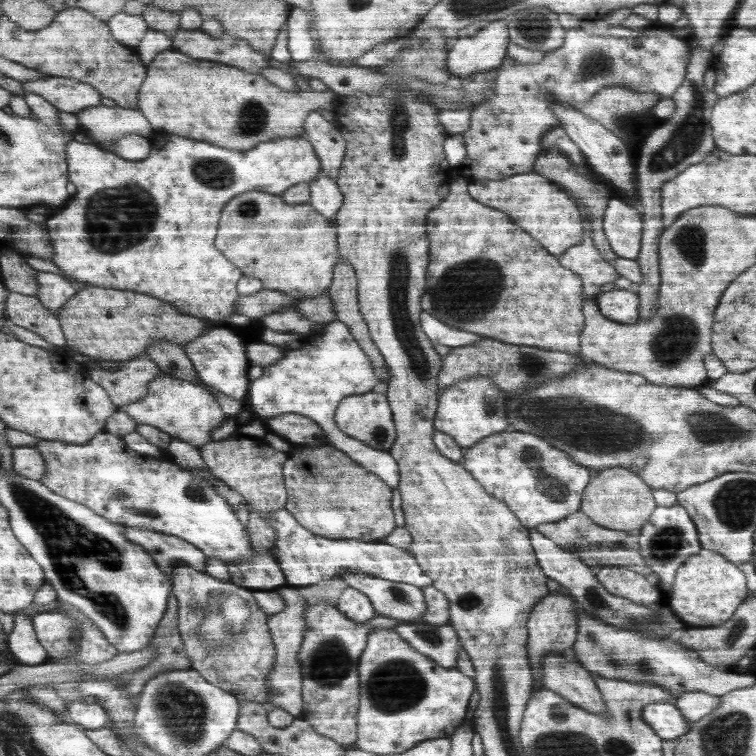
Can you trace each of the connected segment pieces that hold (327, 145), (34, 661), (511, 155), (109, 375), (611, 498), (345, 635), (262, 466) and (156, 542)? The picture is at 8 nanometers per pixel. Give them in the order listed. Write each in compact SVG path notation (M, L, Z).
M312 111L305 117L304 137L312 144L320 159L320 169L332 181L337 181L341 162L345 158L346 139L336 125Z
M24 611L15 614L14 630L8 638L13 654L22 664L40 665L49 663L52 659L40 641L34 617Z
M651 25L647 28L643 28L640 32L644 32L644 34L640 34L640 38L613 38L608 35L590 34L582 28L572 28L570 30L565 30L565 44L561 49L546 53L545 58L537 64L521 64L520 62L515 62L515 60L505 57L501 62L501 66L494 71L495 86L493 87L494 96L492 96L492 100L480 107L474 107L469 112L468 130L462 133L464 144L466 144L466 158L453 168L453 173L462 179L465 179L468 184L470 184L475 181L504 181L506 178L511 178L518 174L527 174L532 171L541 150L542 136L544 136L548 130L552 130L554 126L559 126L556 115L554 115L553 111L549 108L549 105L552 102L568 102L571 106L576 106L579 105L578 102L589 102L590 97L593 97L594 94L598 93L598 90L607 88L607 86L625 86L625 88L634 89L634 91L652 91L652 93L658 93L660 98L672 98L672 95L676 90L684 84L685 75L687 74L686 66L689 66L691 58L690 50L688 50L686 42L682 42L680 38L670 36L670 32L666 30L654 28Z
M146 356L120 361L120 368L116 372L108 372L104 366L87 366L92 378L106 387L110 397L118 405L140 402L148 394L148 382L163 374L158 365Z
M615 467L595 473L593 480L586 486L580 510L600 526L612 530L632 531L642 529L656 508L653 488L645 479L626 468Z
M307 601L306 622L309 623L305 640L298 651L301 663L302 698L304 708L301 717L314 726L314 730L340 746L357 741L357 714L360 700L359 659L366 648L368 634L374 630L388 630L401 622L392 622L390 616L376 615L366 622L352 621L331 602Z
M238 434L227 439L204 443L198 449L204 464L210 471L219 479L226 481L232 489L238 491L250 505L250 520L246 529L249 544L254 550L264 550L264 552L272 550L275 533L273 527L267 522L267 516L270 511L285 507L288 500L283 477L287 453L272 448L265 440Z
M122 525L119 528L125 538L145 548L157 562L158 569L162 569L168 574L179 564L188 565L197 571L204 571L204 567L207 566L210 557L201 548L193 546L185 539L159 534L147 529Z

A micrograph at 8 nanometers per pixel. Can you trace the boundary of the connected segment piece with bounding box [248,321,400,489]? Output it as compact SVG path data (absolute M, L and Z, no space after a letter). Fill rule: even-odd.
M332 321L326 326L321 338L307 342L299 349L287 349L278 362L263 367L262 376L250 385L248 399L253 417L261 422L286 413L296 413L314 420L325 431L326 438L333 447L345 451L351 459L378 476L390 474L388 480L394 482L392 487L396 489L400 478L397 462L394 462L394 468L390 468L386 474L380 472L380 464L382 460L386 460L384 454L388 456L389 452L364 446L362 441L344 434L336 422L337 408L342 400L348 396L368 393L378 382L380 380L374 374L370 356L354 338L353 331L346 327L345 323Z

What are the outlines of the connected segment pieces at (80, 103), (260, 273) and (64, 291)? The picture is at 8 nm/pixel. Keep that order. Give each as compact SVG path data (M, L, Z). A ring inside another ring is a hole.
M66 77L32 80L24 83L23 88L26 92L44 96L43 98L54 104L61 112L71 114L103 106L105 98L98 87Z
M250 190L229 200L218 220L216 247L230 262L242 271L243 275L262 280L264 289L280 290L292 298L308 299L325 294L333 284L334 266L341 260L337 246L337 228L334 222L318 214L309 203L286 204L280 194L268 194L260 190Z
M40 271L38 282L40 282L40 291L37 296L54 312L62 310L62 307L80 292L66 275Z

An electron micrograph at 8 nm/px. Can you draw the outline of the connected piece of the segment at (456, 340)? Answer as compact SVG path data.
M428 311L421 312L420 324L421 329L428 333L428 337L432 343L438 343L451 348L470 346L473 342L478 342L478 340L486 337L476 334L474 331L464 331L458 329L458 327L442 323L435 316L431 316Z

